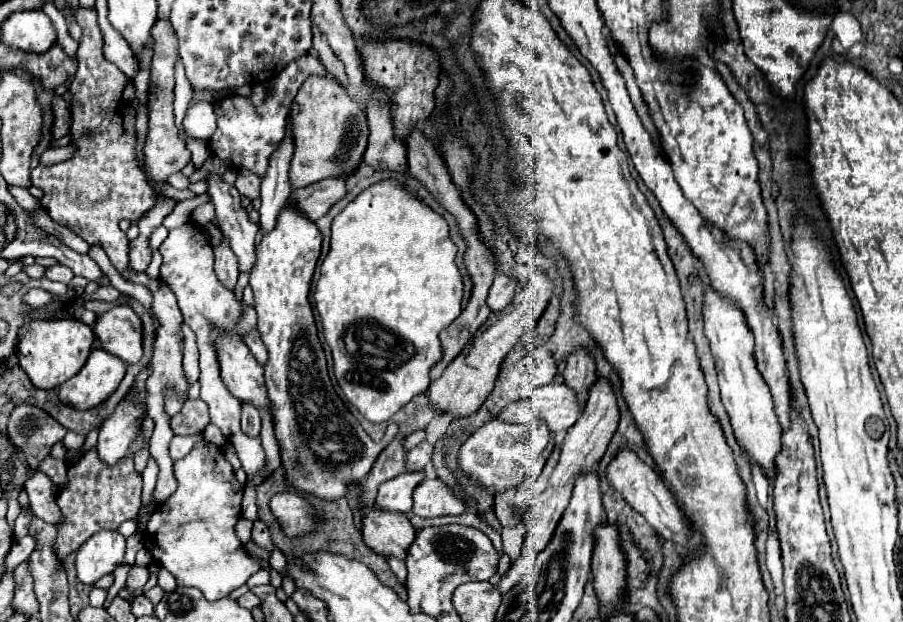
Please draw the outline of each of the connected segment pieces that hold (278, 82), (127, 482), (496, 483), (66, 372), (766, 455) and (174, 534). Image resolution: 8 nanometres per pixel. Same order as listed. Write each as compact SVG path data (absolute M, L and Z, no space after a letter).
M304 55L302 59L292 61L274 81L272 81L272 93L264 85L254 87L254 95L250 97L224 97L214 103L214 111L218 117L218 129L210 141L210 151L218 155L220 159L232 161L234 169L250 169L252 173L264 177L268 169L270 155L278 147L278 143L284 137L286 131L286 115L290 111L292 99L296 97L300 85L304 79L312 73L326 73L324 65L314 59L312 55Z
M92 449L76 465L68 467L66 489L62 489L56 501L66 517L66 521L58 527L56 541L58 555L64 559L94 533L102 529L118 529L122 521L136 519L142 503L142 477L136 473L132 457L124 457L118 465L108 467L98 461L96 449Z
M492 419L470 435L460 447L460 467L472 479L480 479L488 491L502 493L520 485L524 477L528 477L528 473L538 465L538 457L546 449L548 439L550 431L542 419L536 423L508 423L502 419Z
M50 319L30 321L18 333L18 363L38 389L56 389L74 377L86 363L94 343L92 327L78 319Z
M712 289L706 291L706 303L704 303L704 333L710 339L712 355L716 359L716 371L720 381L720 393L724 409L730 417L734 435L738 445L742 447L742 455L748 459L748 463L754 463L762 469L768 481L774 479L774 467L776 467L776 455L782 447L782 433L778 429L778 419L774 417L772 409L772 397L766 381L762 381L762 375L758 373L754 365L754 345L750 331L746 329L746 321L742 317L742 311L738 305L730 305L730 301L722 301L718 293Z
M200 439L192 451L180 459L174 461L174 475L178 479L178 489L174 491L174 495L164 501L162 505L156 507L156 511L152 513L146 533L144 533L144 541L146 541L146 549L152 553L152 557L166 567L178 585L182 587L198 587L206 599L222 599L228 597L234 589L246 585L246 581L260 571L260 563L256 559L252 559L246 549L242 547L234 525L240 519L240 503L242 503L242 493L244 493L244 485L236 479L232 465L226 461L222 449L206 439Z

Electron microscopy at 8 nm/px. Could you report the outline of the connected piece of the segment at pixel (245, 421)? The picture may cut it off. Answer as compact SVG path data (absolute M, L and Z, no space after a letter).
M242 405L242 431L246 435L260 435L260 413L252 405Z

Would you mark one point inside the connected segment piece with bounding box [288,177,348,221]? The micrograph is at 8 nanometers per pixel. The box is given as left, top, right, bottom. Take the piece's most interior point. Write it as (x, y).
(315, 200)

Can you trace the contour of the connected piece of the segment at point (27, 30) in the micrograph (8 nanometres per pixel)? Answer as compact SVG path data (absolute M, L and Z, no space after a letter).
M44 11L14 13L2 23L2 43L22 51L44 53L56 43L56 29Z

